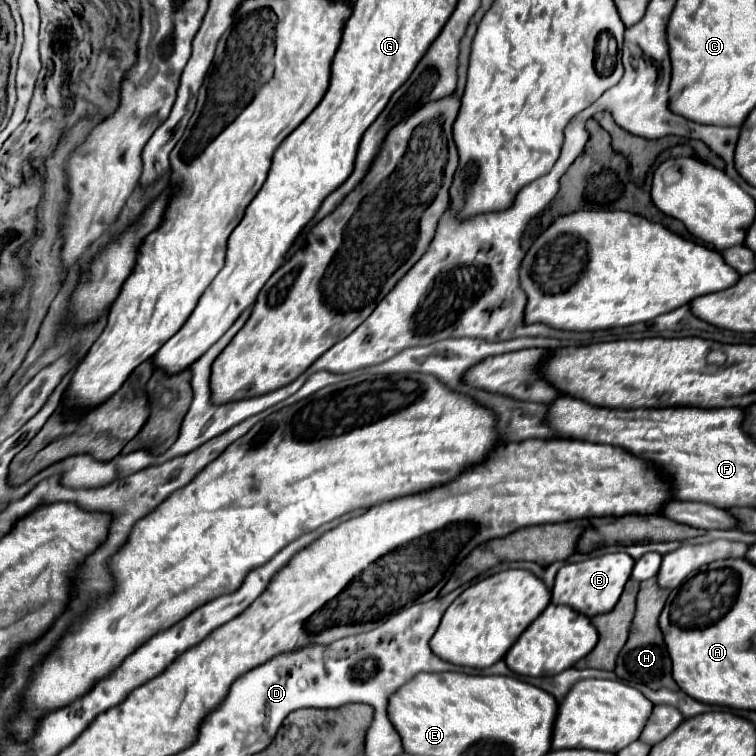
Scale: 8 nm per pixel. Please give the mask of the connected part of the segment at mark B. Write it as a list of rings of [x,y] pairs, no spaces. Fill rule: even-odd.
[[[609,553],[609,555],[593,557],[593,559],[587,559],[581,563],[567,563],[559,569],[559,573],[555,577],[551,603],[567,605],[587,617],[609,613],[615,607],[615,603],[619,601],[633,565],[635,565],[635,559],[627,553]]]

